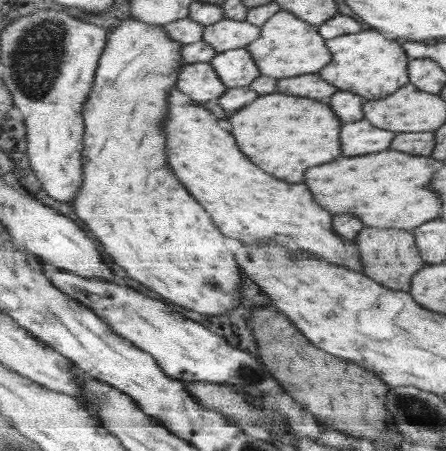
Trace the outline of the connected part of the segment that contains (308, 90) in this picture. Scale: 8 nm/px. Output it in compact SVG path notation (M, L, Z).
M304 74L302 78L281 79L278 88L280 88L280 92L286 92L286 94L308 96L308 98L316 98L316 100L324 100L324 98L330 98L336 92L340 92L338 86L330 84L320 74Z

